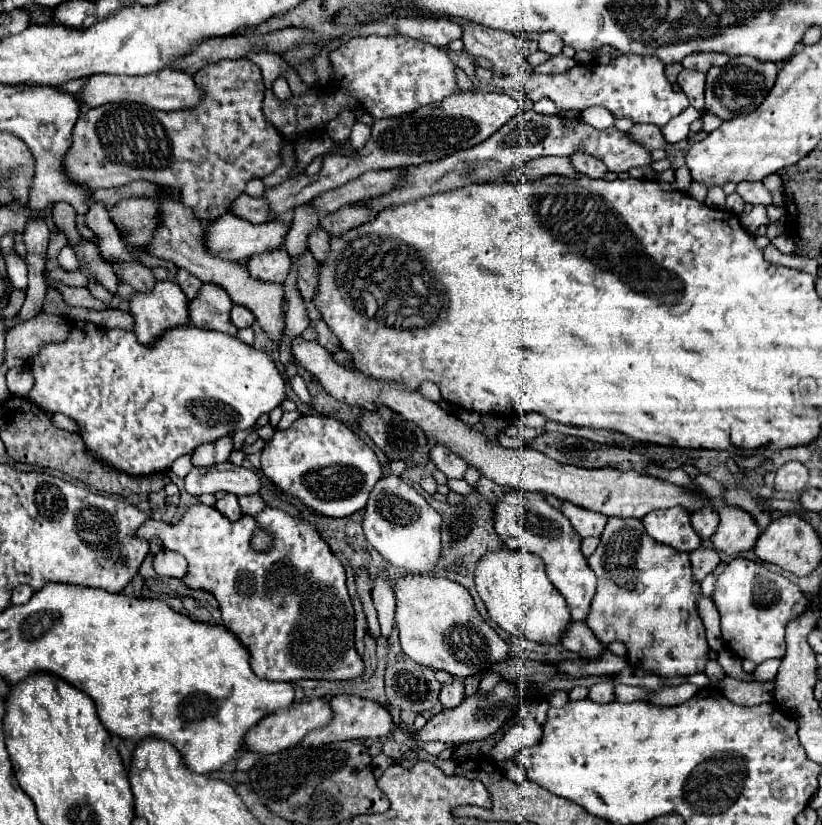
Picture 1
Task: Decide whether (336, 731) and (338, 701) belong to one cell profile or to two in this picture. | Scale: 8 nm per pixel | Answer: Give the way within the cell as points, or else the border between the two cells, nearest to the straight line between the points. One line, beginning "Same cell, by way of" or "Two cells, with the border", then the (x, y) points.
Same cell, by way of (343, 717)

